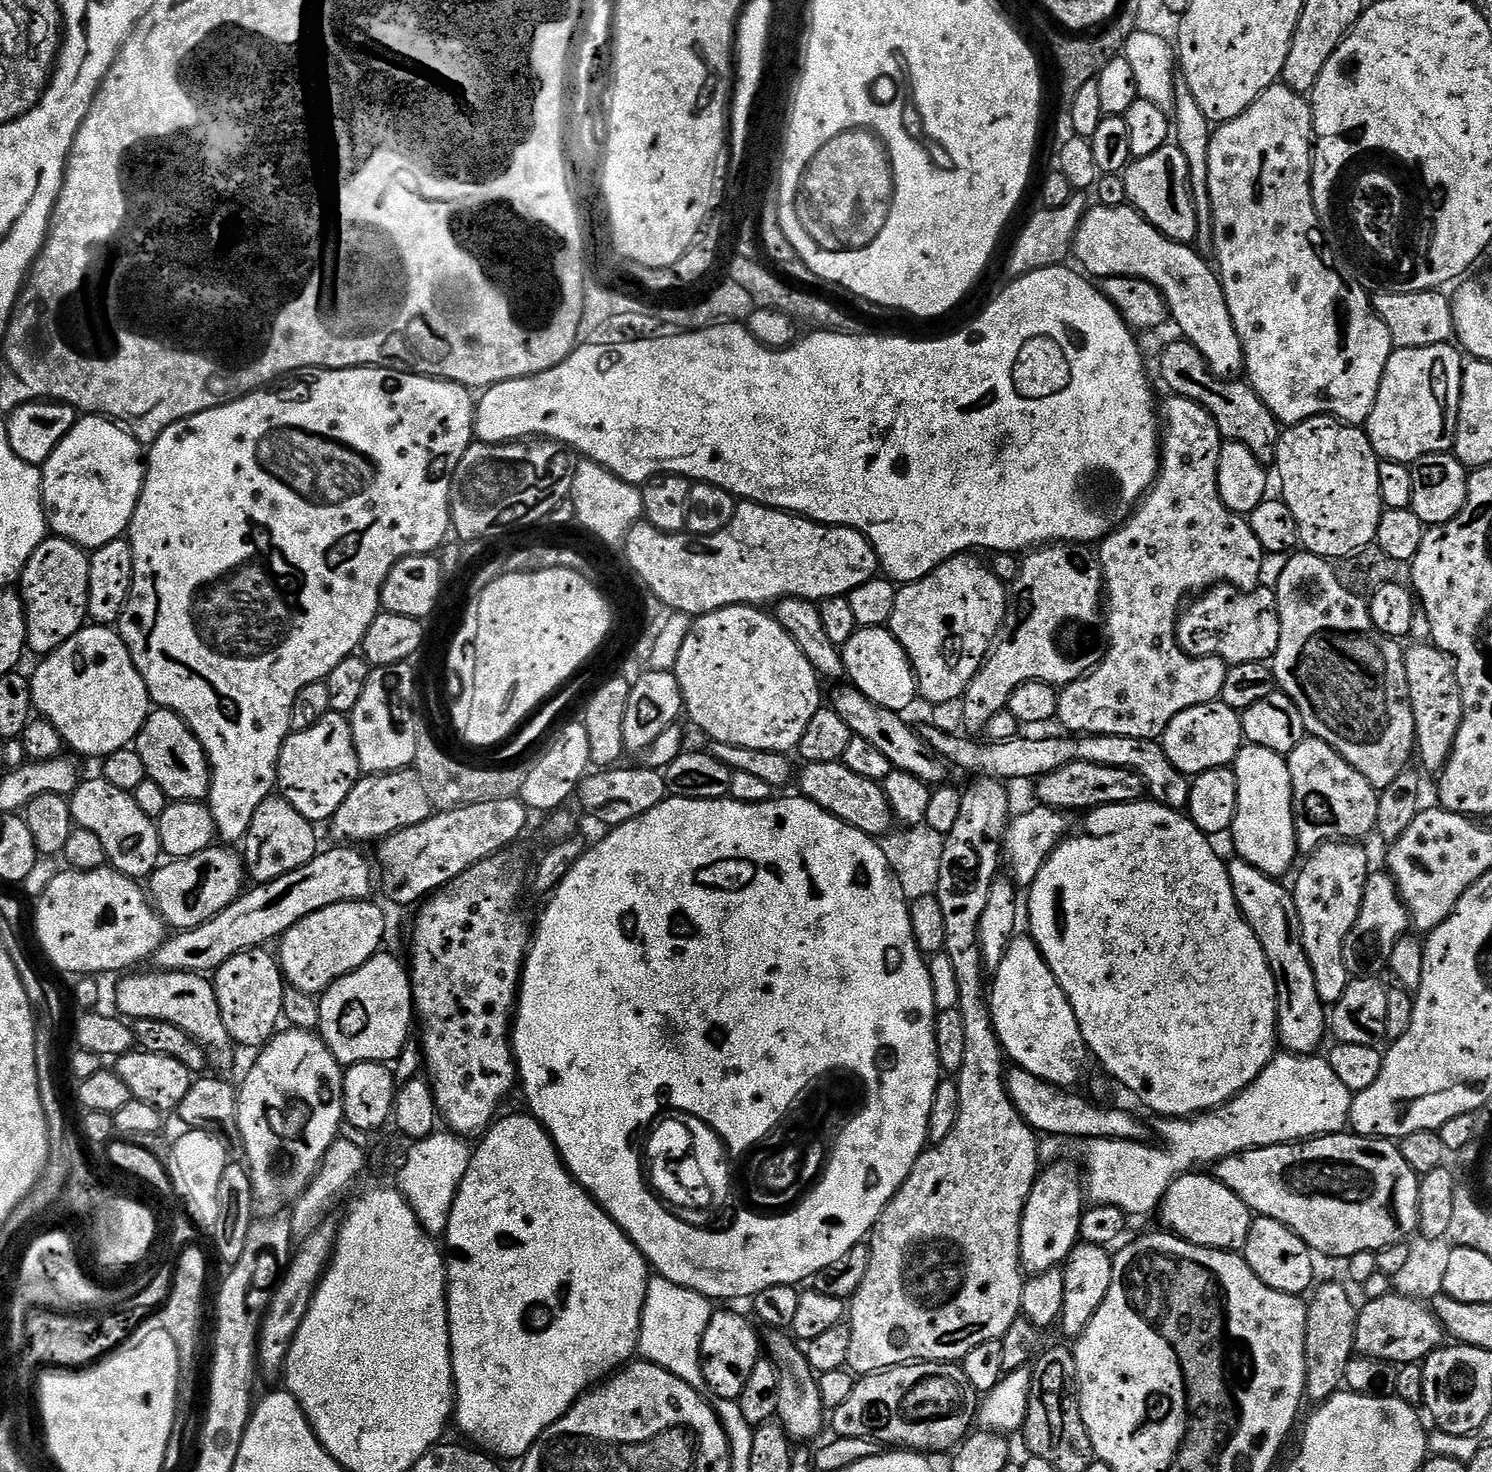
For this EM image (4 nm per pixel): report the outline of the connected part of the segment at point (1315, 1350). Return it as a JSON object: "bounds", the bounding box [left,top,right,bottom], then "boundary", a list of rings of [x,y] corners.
{"bounds":[1306,1282,1359,1404],"boundary":[[[1326,1282],[1309,1299],[1306,1332],[1307,1399],[1321,1404],[1341,1391],[1346,1366],[1355,1353],[1359,1309],[1349,1292],[1338,1282]]]}

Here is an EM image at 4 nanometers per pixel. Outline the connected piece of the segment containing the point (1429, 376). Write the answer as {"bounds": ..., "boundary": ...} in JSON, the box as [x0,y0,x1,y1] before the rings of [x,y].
{"bounds":[1366,343,1465,465],"boundary":[[[1447,343],[1425,348],[1398,348],[1386,362],[1378,398],[1366,425],[1370,442],[1381,461],[1396,460],[1411,465],[1435,452],[1452,452],[1465,366],[1465,361],[1460,360],[1461,353],[1452,347]]]}

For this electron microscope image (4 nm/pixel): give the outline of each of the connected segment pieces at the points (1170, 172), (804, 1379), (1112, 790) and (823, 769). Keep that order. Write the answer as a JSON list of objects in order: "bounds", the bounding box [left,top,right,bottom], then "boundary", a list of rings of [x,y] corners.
[{"bounds":[1122,144,1200,244],"boundary":[[[1163,144],[1154,154],[1133,159],[1122,173],[1124,184],[1128,187],[1127,203],[1135,208],[1145,220],[1150,221],[1163,236],[1179,244],[1192,244],[1200,235],[1198,218],[1196,217],[1196,203],[1192,200],[1192,184],[1188,181],[1188,163],[1186,154],[1175,144]]]},{"bounds":[767,1330,826,1442],"boundary":[[[772,1330],[767,1335],[767,1355],[781,1371],[780,1397],[778,1398],[779,1423],[783,1424],[788,1431],[789,1440],[793,1442],[812,1440],[823,1428],[826,1428],[826,1409],[820,1393],[820,1381],[808,1364],[805,1349],[787,1331]]]},{"bounds":[1035,762,1146,813],"boundary":[[[1070,762],[1035,781],[1036,800],[1047,808],[1083,813],[1104,804],[1135,804],[1146,796],[1146,785],[1136,772],[1114,766],[1098,766],[1094,762]]]},{"bounds":[798,764,894,838],"boundary":[[[804,764],[798,772],[798,784],[800,780],[799,795],[805,800],[813,800],[822,810],[834,814],[842,822],[862,830],[873,838],[883,837],[891,833],[894,828],[892,807],[888,805],[888,799],[883,787],[877,781],[870,778],[861,778],[854,774],[843,764]]]}]

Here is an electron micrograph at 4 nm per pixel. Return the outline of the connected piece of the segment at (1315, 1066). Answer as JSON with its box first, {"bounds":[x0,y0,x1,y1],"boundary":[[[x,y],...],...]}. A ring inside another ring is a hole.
{"bounds":[1084,1051,1353,1209],"boundary":[[[1281,1051],[1273,1056],[1272,1061],[1262,1070],[1262,1074],[1258,1074],[1258,1078],[1254,1078],[1254,1082],[1249,1088],[1244,1088],[1228,1103],[1220,1105],[1218,1108],[1212,1109],[1211,1112],[1201,1112],[1191,1118],[1164,1118],[1159,1121],[1160,1125],[1154,1128],[1154,1132],[1161,1136],[1168,1143],[1168,1148],[1151,1148],[1151,1143],[1141,1142],[1138,1140],[1088,1140],[1084,1148],[1084,1168],[1088,1171],[1088,1180],[1086,1176],[1086,1196],[1093,1205],[1105,1204],[1106,1206],[1114,1206],[1117,1204],[1152,1204],[1155,1209],[1159,1209],[1161,1200],[1164,1199],[1166,1190],[1174,1183],[1177,1176],[1187,1173],[1195,1164],[1215,1165],[1218,1160],[1225,1160],[1227,1156],[1233,1156],[1239,1152],[1249,1152],[1252,1148],[1265,1148],[1266,1146],[1274,1146],[1275,1144],[1295,1144],[1305,1140],[1311,1140],[1318,1136],[1330,1136],[1340,1134],[1349,1127],[1350,1117],[1352,1115],[1352,1097],[1353,1092],[1338,1079],[1338,1074],[1334,1074],[1334,1070],[1330,1070],[1327,1059],[1323,1055],[1313,1054],[1311,1056],[1297,1056],[1295,1052]]]}

